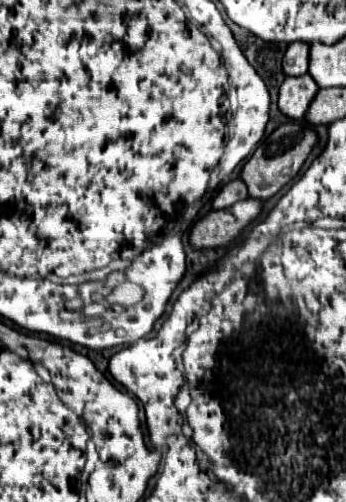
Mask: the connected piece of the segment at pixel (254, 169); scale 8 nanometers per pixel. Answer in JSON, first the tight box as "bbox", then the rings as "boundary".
{"bbox":[240,122,316,200],"boundary":[[[286,122],[278,126],[260,146],[256,152],[250,156],[250,160],[242,166],[240,170],[240,180],[248,188],[248,198],[254,200],[268,200],[274,194],[278,194],[292,178],[300,172],[304,160],[312,152],[316,144],[316,132],[308,124],[298,124],[298,122]]]}

